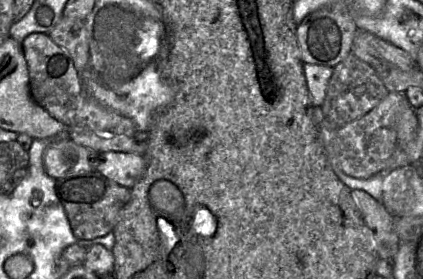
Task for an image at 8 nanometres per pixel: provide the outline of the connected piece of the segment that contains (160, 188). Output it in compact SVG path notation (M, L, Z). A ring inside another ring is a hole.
M169 181L157 182L150 192L150 203L158 218L183 218L184 198L181 191Z

